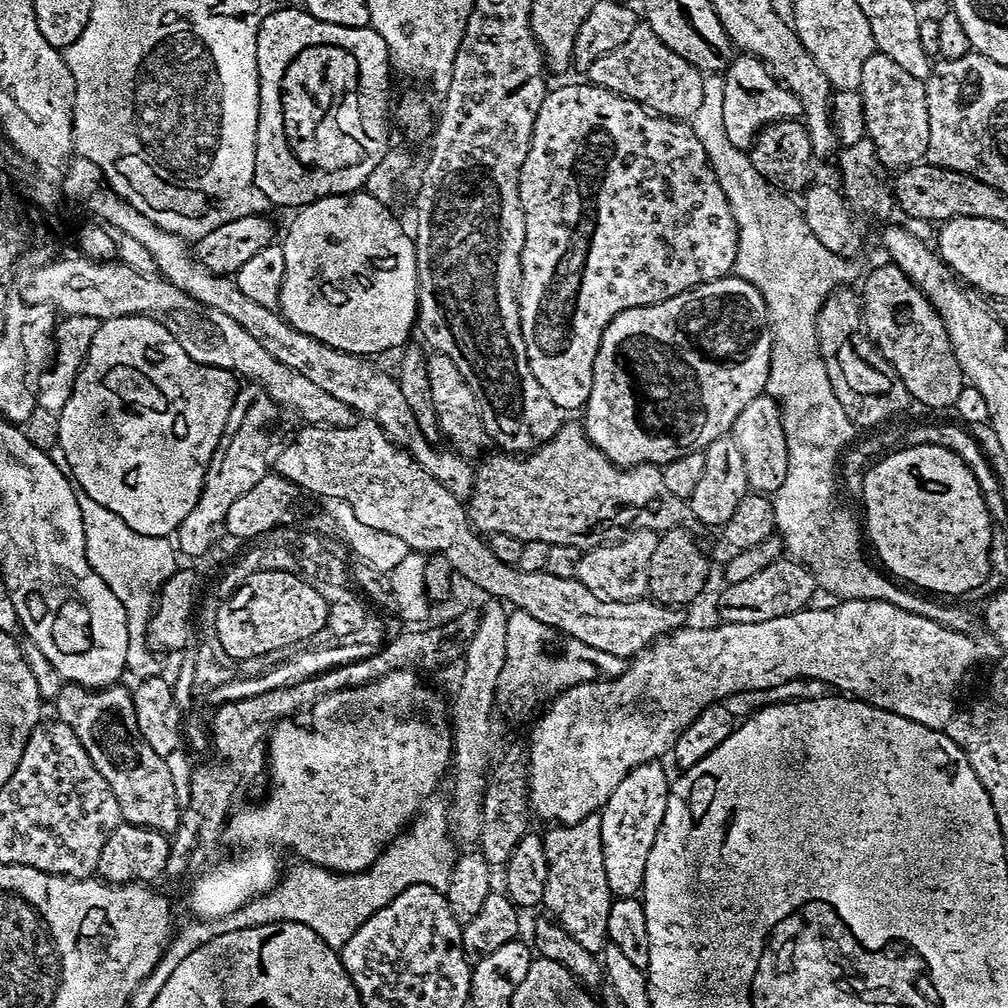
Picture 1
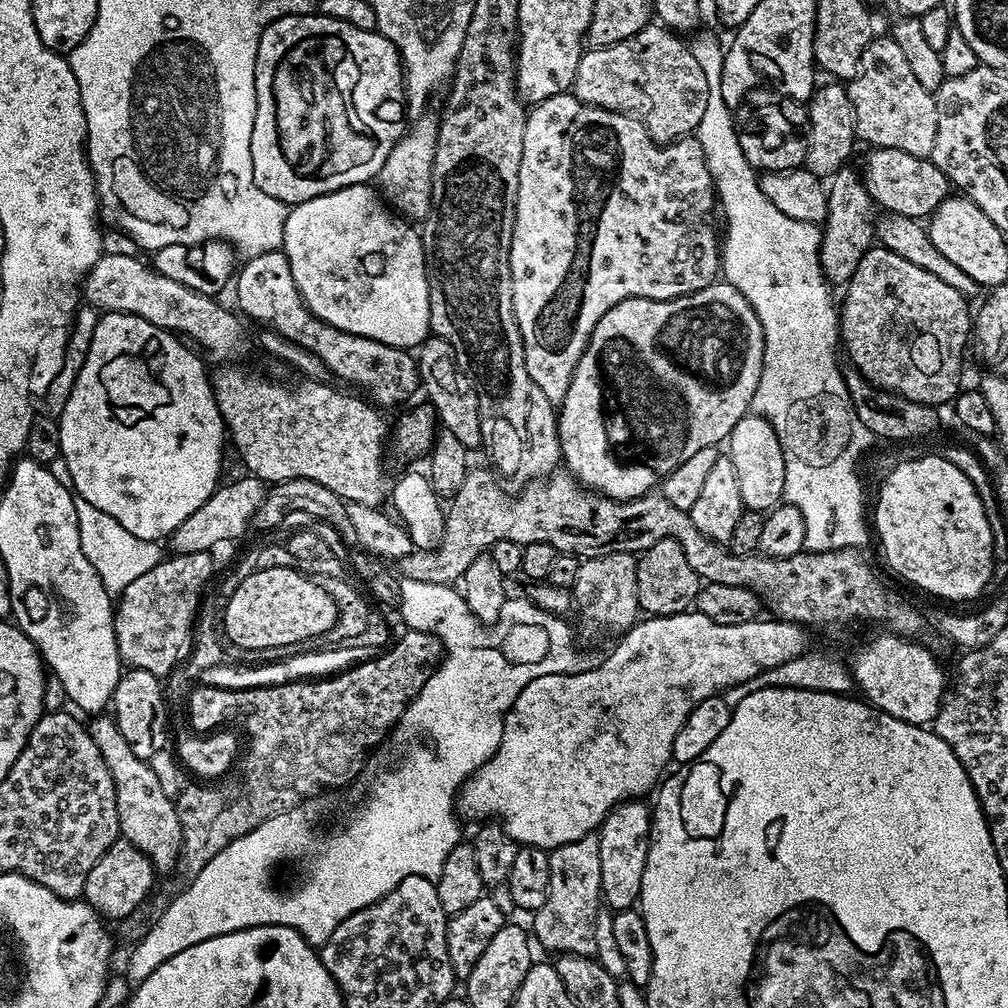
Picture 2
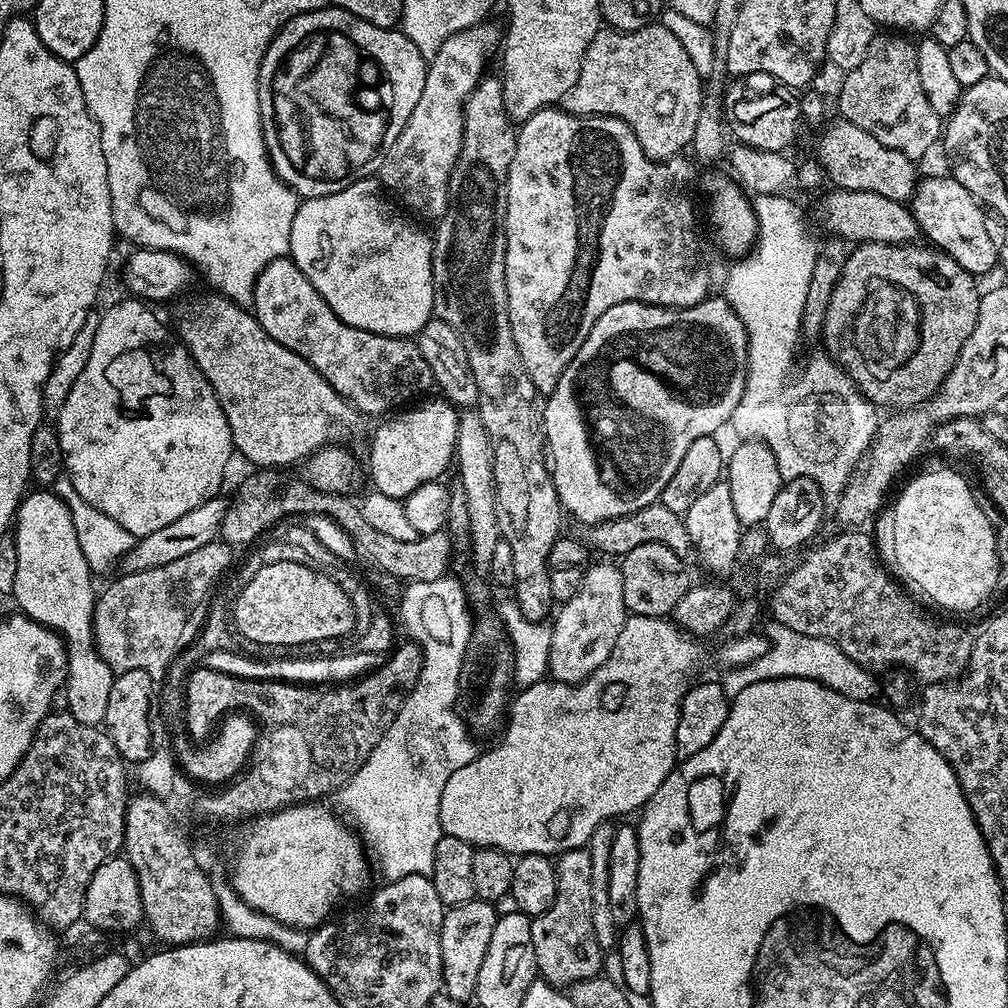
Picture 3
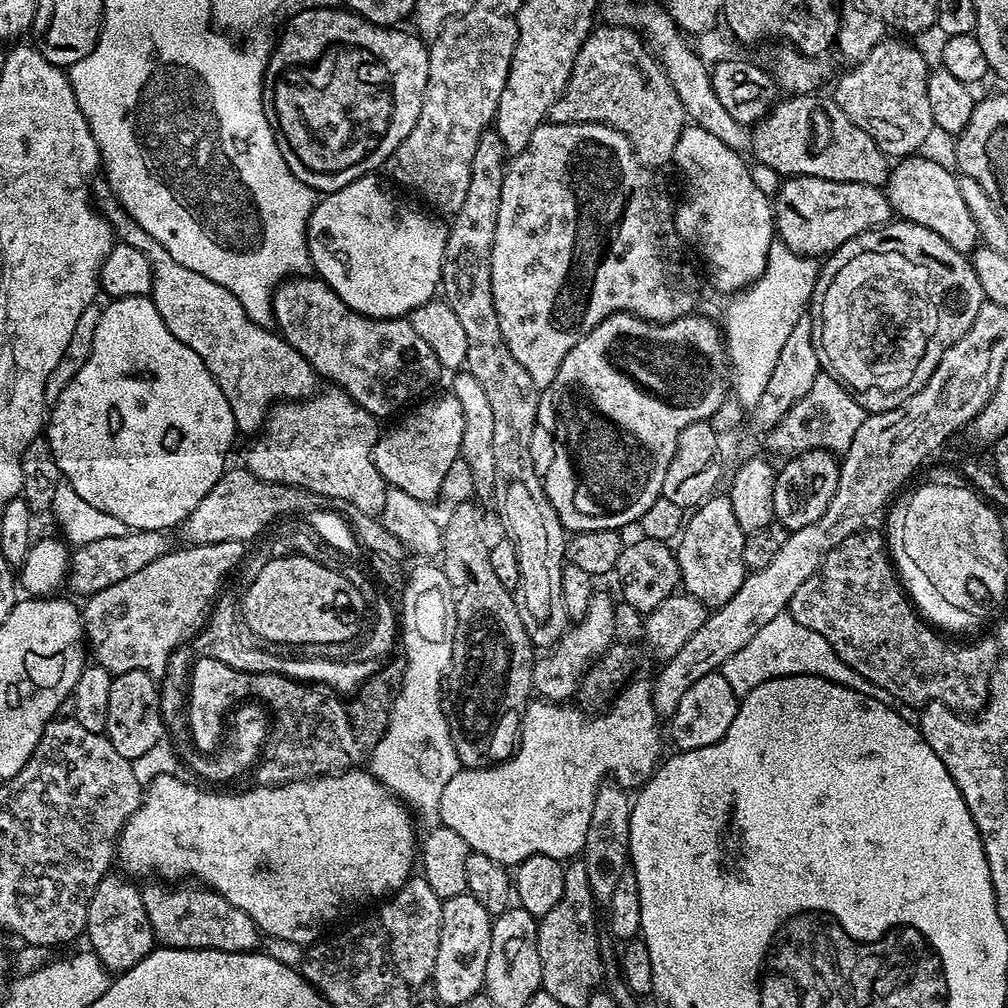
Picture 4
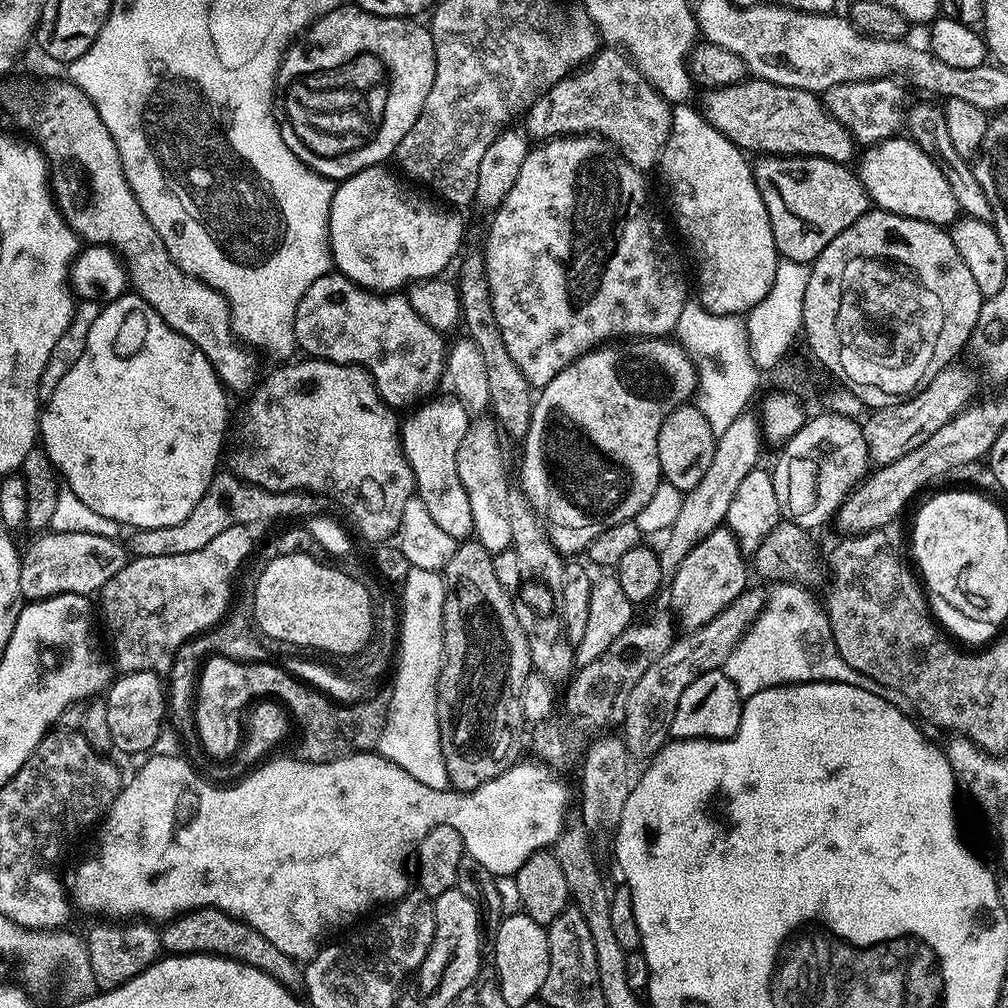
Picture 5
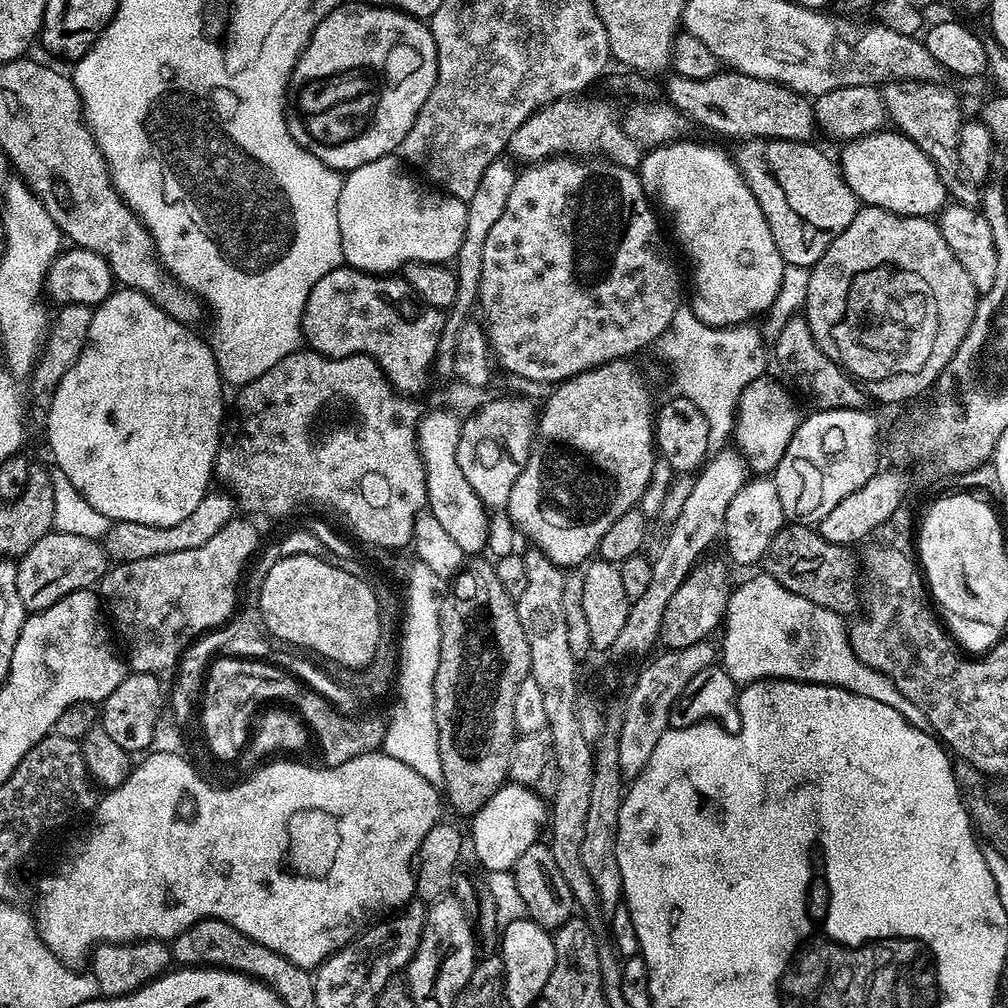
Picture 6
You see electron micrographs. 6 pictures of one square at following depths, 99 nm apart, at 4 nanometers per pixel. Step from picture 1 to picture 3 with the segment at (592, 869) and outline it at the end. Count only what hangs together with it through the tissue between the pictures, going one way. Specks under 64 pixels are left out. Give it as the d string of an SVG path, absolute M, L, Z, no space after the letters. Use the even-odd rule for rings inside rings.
M587 847L559 853L555 857L558 890L554 906L532 920L534 958L539 979L554 988L567 990L586 978L601 975L605 949L594 934L594 918L590 902L590 854Z

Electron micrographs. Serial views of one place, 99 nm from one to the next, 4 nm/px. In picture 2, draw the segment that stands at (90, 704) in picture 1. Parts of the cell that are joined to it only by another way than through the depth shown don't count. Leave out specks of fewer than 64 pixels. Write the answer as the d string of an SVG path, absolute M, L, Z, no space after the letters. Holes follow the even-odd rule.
M108 714L95 717L93 724L87 725L90 738L94 738L94 746L102 754L106 768L116 783L116 805L118 806L118 822L120 836L128 840L152 863L157 873L171 873L180 858L182 848L182 826L178 822L174 800L166 796L162 790L158 776L149 761L138 758L134 750L130 750L126 738L122 738L122 730L118 730L115 719Z

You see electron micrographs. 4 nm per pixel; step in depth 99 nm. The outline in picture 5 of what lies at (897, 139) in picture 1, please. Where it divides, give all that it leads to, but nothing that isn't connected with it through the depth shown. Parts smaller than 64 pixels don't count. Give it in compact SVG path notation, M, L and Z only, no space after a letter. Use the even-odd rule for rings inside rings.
M896 78L855 80L828 89L823 93L822 99L824 105L828 107L829 114L838 118L838 122L842 122L842 126L846 126L846 130L851 132L853 140L864 146L875 146L899 137L905 127L904 88L899 84L900 82Z

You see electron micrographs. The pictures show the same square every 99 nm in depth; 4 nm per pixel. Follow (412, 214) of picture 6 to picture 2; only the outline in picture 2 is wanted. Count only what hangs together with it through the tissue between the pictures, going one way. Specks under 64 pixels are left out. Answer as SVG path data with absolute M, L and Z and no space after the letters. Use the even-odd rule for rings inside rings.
M371 183L346 186L337 192L328 192L324 196L310 198L301 204L291 205L288 209L286 226L284 227L282 251L284 257L290 262L290 274L294 274L294 282L300 287L300 293L306 302L306 306L319 320L334 326L338 330L346 330L350 334L362 338L374 338L378 342L386 342L386 346L407 348L409 350L419 349L420 345L430 335L430 290L426 278L424 247L420 241L420 232L411 227L415 228L407 219L401 218L388 207L379 191Z

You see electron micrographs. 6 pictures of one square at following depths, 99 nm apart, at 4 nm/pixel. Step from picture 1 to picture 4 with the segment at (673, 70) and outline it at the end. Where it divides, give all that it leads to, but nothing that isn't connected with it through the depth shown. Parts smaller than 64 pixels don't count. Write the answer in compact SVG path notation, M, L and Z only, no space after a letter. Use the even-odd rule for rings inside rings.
M615 26L593 27L584 45L574 58L574 66L566 86L548 111L548 120L554 124L609 124L627 136L632 153L648 170L657 170L671 161L678 146L678 138L686 127L686 113L670 78L659 60L648 51L640 33L630 28Z

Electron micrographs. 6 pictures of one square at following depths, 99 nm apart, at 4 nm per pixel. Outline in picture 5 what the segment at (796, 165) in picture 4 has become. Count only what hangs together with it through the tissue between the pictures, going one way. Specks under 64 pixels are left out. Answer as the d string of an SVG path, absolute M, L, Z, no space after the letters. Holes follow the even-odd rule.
M748 78L745 79L742 84L731 84L725 88L713 88L711 90L705 91L704 104L702 110L704 114L708 117L709 124L714 125L718 131L720 131L727 140L732 140L735 142L737 148L743 150L745 153L753 154L763 154L765 156L816 156L818 158L824 158L826 160L833 160L839 164L848 164L851 161L851 156L857 155L856 148L858 149L857 141L852 139L851 132L846 130L846 126L842 126L842 122L838 122L838 118L834 118L828 112L828 107L824 105L823 99L817 93L807 92L801 88L795 88L794 86L782 86L781 84L775 84L769 80L761 80L759 78Z

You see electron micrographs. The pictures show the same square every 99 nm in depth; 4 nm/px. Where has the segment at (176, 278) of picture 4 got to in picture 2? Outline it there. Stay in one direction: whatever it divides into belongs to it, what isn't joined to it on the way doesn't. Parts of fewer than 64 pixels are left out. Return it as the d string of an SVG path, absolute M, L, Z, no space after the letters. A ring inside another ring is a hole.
M220 366L217 367L215 370L217 372L213 371L211 373L210 379L212 382L212 391L216 394L216 405L218 406L218 410L222 414L222 418L224 419L224 427L226 429L227 435L230 437L230 444L232 447L232 444L234 447L237 448L238 451L240 451L240 460L242 463L245 464L247 471L251 473L253 476L257 476L258 479L267 482L269 485L273 484L281 484L282 482L286 482L287 480L309 480L310 482L322 482L322 486L326 486L326 490L334 490L334 494L338 494L344 501L346 501L348 504L361 504L362 506L366 506L367 508L380 508L381 505L383 505L383 500L385 503L386 500L386 484L384 488L384 448L386 452L386 441L389 439L390 436L390 428L389 425L384 425L384 420L382 417L379 416L381 413L377 411L375 407L367 399L361 398L359 395L353 394L351 391L343 390L344 392L339 392L336 388L331 388L330 385L328 385L328 382L321 382L319 380L309 380L307 378L300 378L297 379L296 388L291 388L288 384L283 384L280 380L267 380L264 376L255 376L252 372L247 372L244 368L224 368L228 366Z

